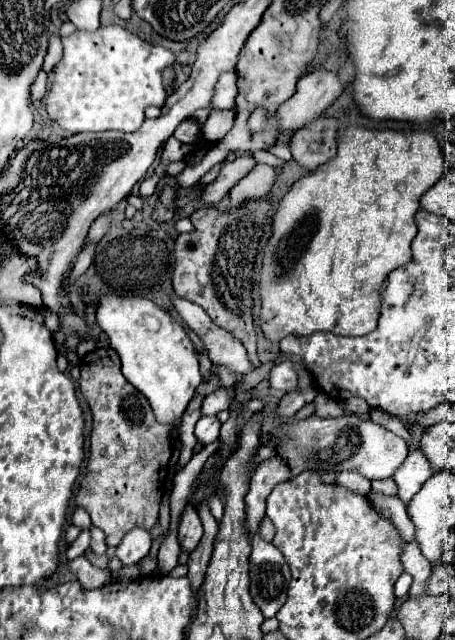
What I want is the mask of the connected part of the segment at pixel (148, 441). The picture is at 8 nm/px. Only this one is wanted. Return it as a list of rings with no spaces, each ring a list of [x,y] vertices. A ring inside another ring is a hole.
[[[98,347],[84,355],[80,365],[80,391],[92,409],[94,423],[88,467],[76,505],[84,507],[92,517],[92,525],[106,533],[106,543],[118,547],[130,529],[152,529],[158,521],[168,461],[172,457],[172,425],[162,425],[154,419],[148,399],[120,373],[120,359],[114,349]]]

